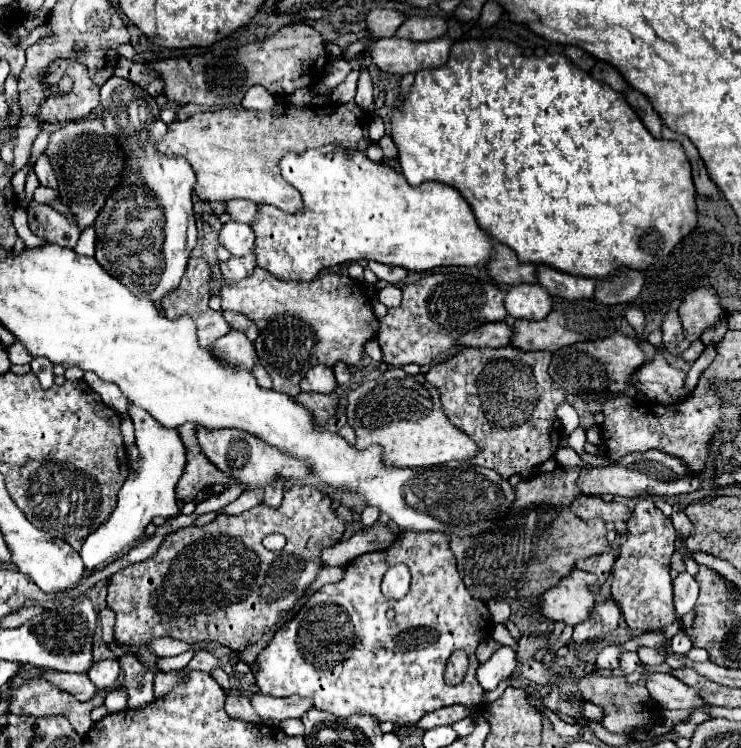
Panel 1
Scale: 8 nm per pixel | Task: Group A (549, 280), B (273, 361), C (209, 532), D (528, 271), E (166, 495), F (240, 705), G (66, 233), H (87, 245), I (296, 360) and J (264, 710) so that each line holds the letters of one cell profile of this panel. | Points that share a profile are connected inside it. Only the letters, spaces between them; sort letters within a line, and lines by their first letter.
A
B I
C
D
E
F
G
H
J

